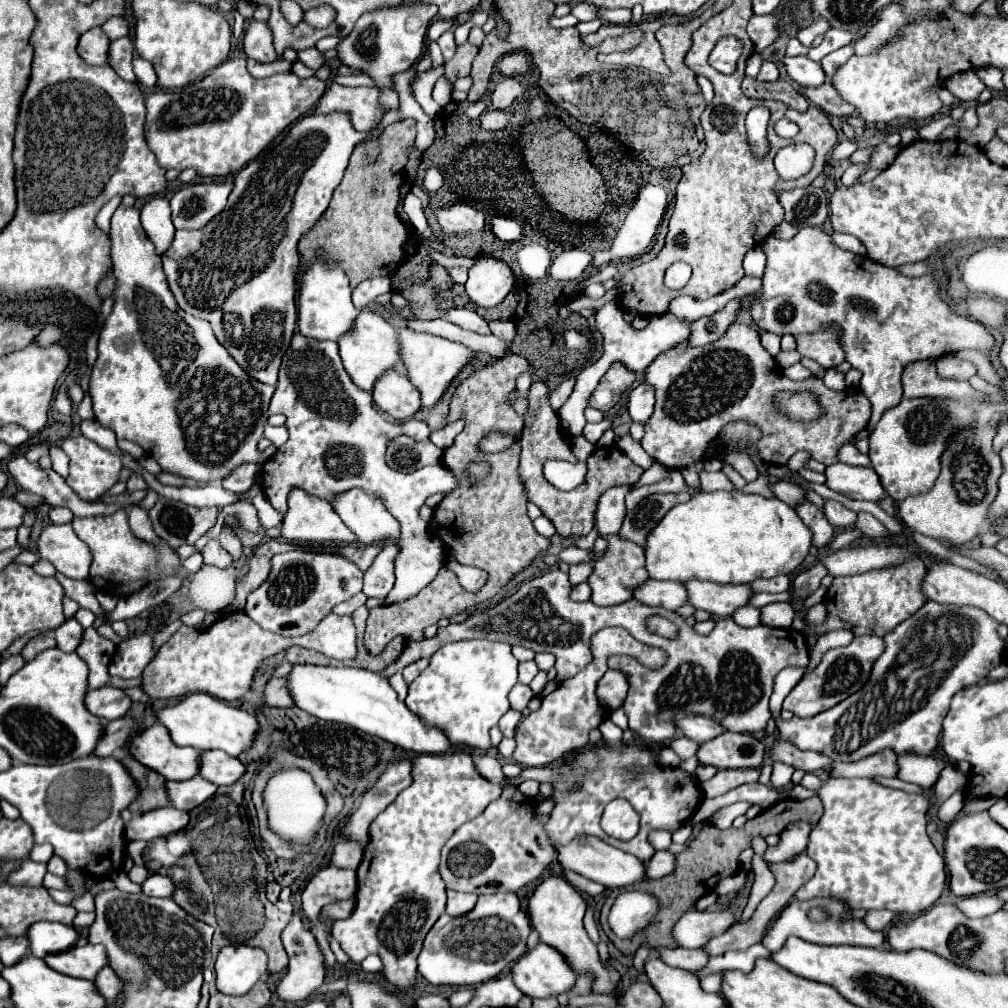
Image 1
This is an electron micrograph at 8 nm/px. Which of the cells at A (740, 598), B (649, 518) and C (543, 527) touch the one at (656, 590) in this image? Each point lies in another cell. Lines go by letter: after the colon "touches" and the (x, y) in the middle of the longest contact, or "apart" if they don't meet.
A: touches (687, 590)
B: apart
C: apart

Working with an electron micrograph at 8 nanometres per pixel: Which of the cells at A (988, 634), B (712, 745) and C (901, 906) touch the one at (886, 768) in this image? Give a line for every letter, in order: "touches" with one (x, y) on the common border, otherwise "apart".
A: touches (867, 756)
B: apart
C: touches (851, 778)

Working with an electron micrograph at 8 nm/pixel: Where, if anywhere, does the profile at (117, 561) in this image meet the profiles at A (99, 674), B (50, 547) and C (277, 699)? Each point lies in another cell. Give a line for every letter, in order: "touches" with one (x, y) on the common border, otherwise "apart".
A: apart
B: touches (86, 546)
C: apart

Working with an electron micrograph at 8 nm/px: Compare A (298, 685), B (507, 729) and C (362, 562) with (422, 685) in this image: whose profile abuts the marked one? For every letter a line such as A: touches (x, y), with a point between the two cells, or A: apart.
A: touches (430, 726)
B: touches (502, 715)
C: apart

